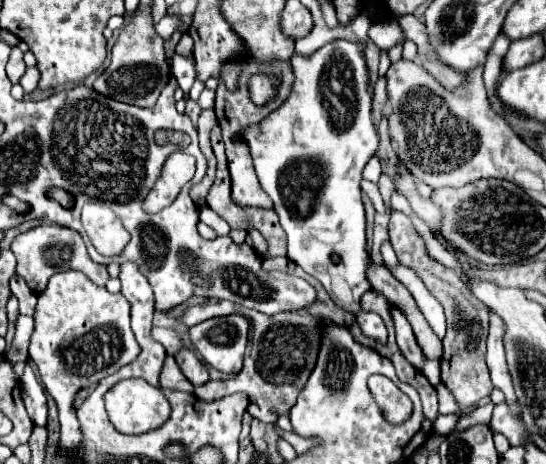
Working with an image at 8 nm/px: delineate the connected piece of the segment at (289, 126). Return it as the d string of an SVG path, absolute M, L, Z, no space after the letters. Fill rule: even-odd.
M333 40L333 42L325 44L323 48L315 50L313 54L309 54L309 56L303 56L303 54L295 52L291 56L291 66L293 66L293 88L291 88L291 94L287 96L287 100L277 110L273 110L265 120L261 120L259 124L249 126L245 130L245 134L243 134L245 140L247 140L247 144L249 144L251 156L253 156L257 178L259 178L263 190L273 200L275 212L279 216L279 222L281 222L283 230L287 232L287 258L293 260L295 264L299 264L307 274L311 274L313 278L317 278L325 286L327 294L331 296L331 300L341 310L345 310L345 312L349 312L349 314L355 316L361 332L367 338L373 338L379 344L386 345L388 332L383 320L377 314L365 312L361 308L361 296L371 288L371 284L367 280L367 268L371 264L371 258L369 258L369 252L367 252L367 244L365 244L365 208L363 208L363 202L361 202L359 182L361 182L361 170L363 170L363 166L377 152L377 146L379 146L379 136L377 136L377 130L373 128L373 122L371 122L371 96L367 92L367 66L365 66L365 60L361 56L361 46L355 44L355 42L349 42L349 40ZM333 256L339 256L339 262L333 262Z

